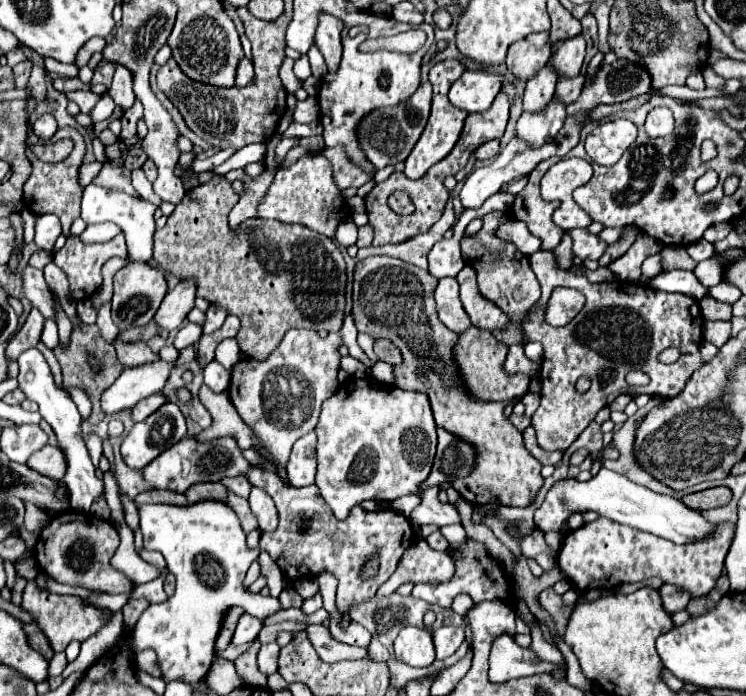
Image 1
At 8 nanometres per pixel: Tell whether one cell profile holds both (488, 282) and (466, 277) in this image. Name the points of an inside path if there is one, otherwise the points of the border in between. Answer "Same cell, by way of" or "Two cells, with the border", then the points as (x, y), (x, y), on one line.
Two cells, with the border (467, 263), (472, 265), (476, 271), (480, 292), (496, 304), (500, 310), (503, 310), (504, 314), (509, 316), (510, 324), (506, 328), (491, 331)

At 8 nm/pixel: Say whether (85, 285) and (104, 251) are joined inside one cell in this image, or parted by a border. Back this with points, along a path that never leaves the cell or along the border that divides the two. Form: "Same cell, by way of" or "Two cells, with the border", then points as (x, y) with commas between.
Same cell, by way of (85, 277), (92, 258)

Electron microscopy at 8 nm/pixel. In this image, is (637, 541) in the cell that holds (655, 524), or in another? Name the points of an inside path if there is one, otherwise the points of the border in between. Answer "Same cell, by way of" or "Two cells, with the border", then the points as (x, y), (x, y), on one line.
Two cells, with the border (599, 517), (606, 517), (620, 524), (637, 528), (642, 532), (655, 534), (660, 538), (665, 538), (679, 545), (711, 538), (715, 534), (717, 525)

